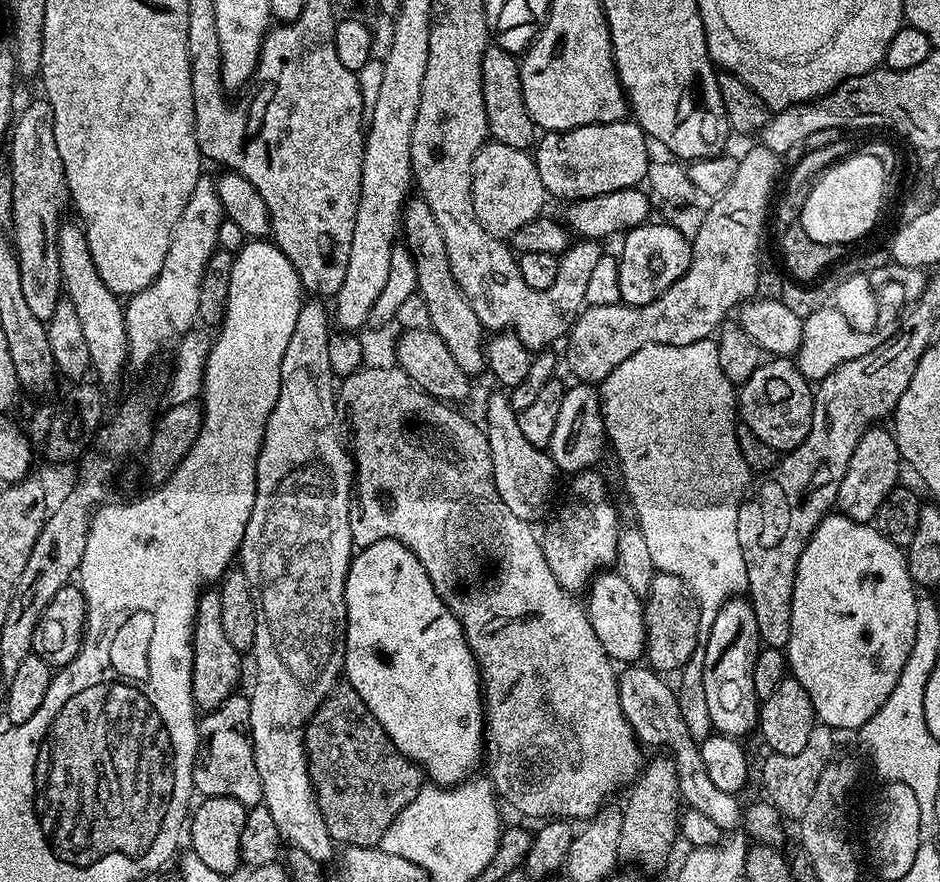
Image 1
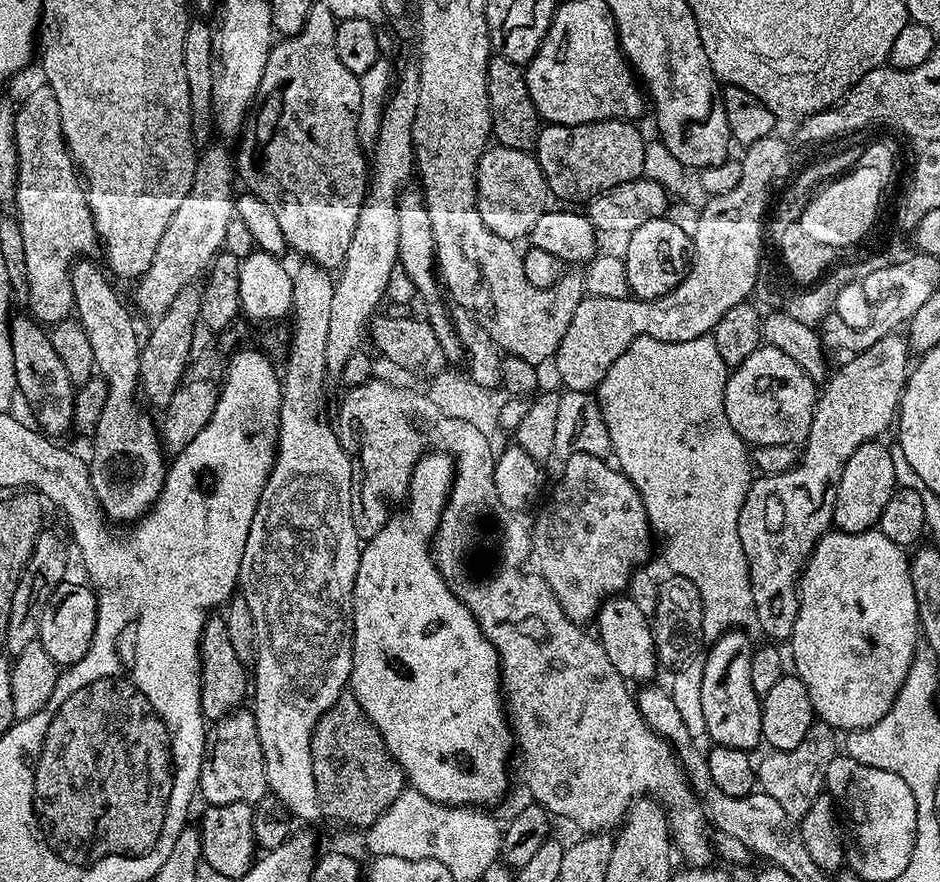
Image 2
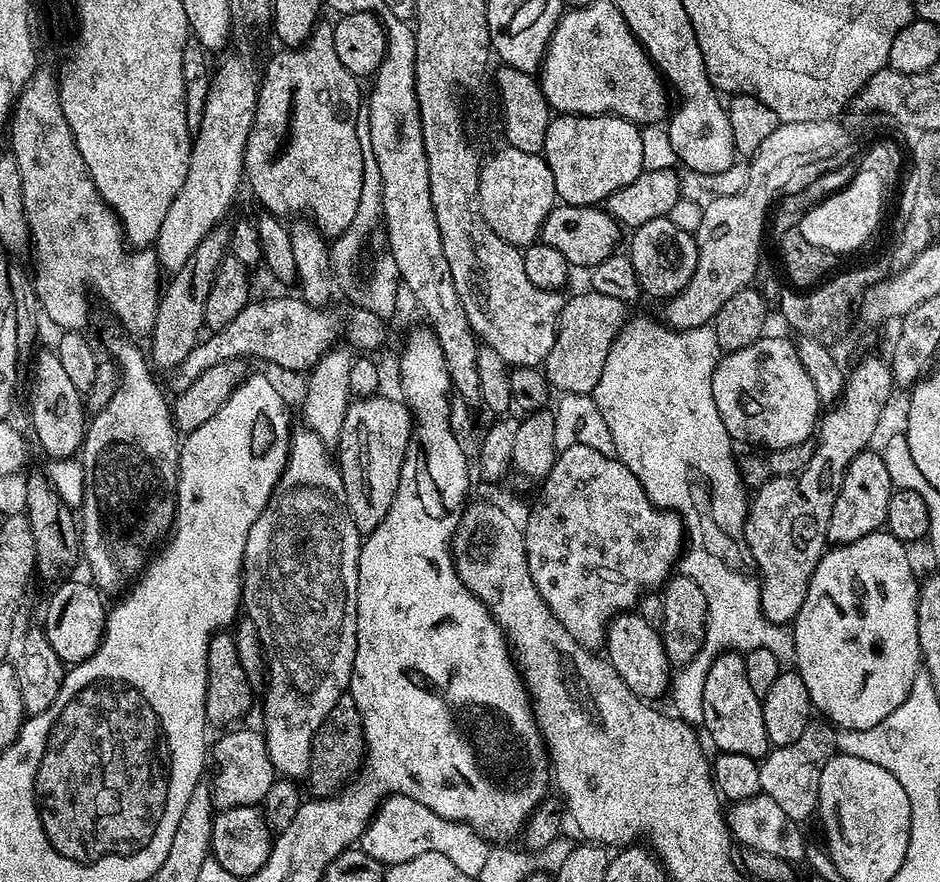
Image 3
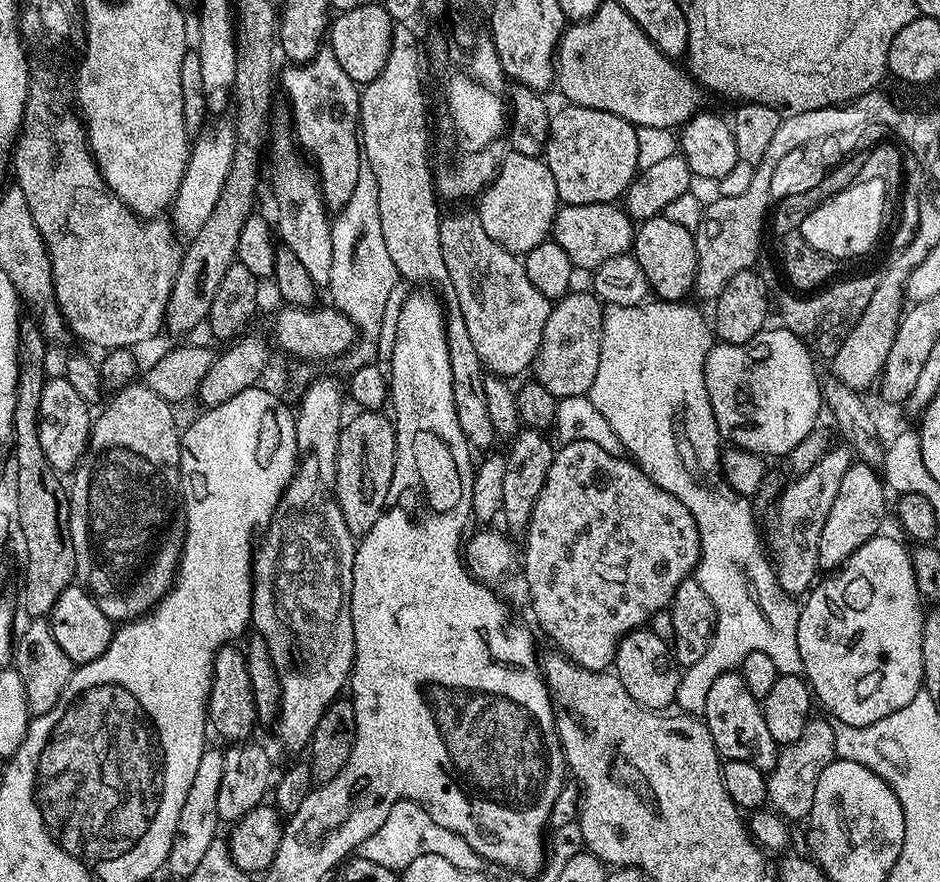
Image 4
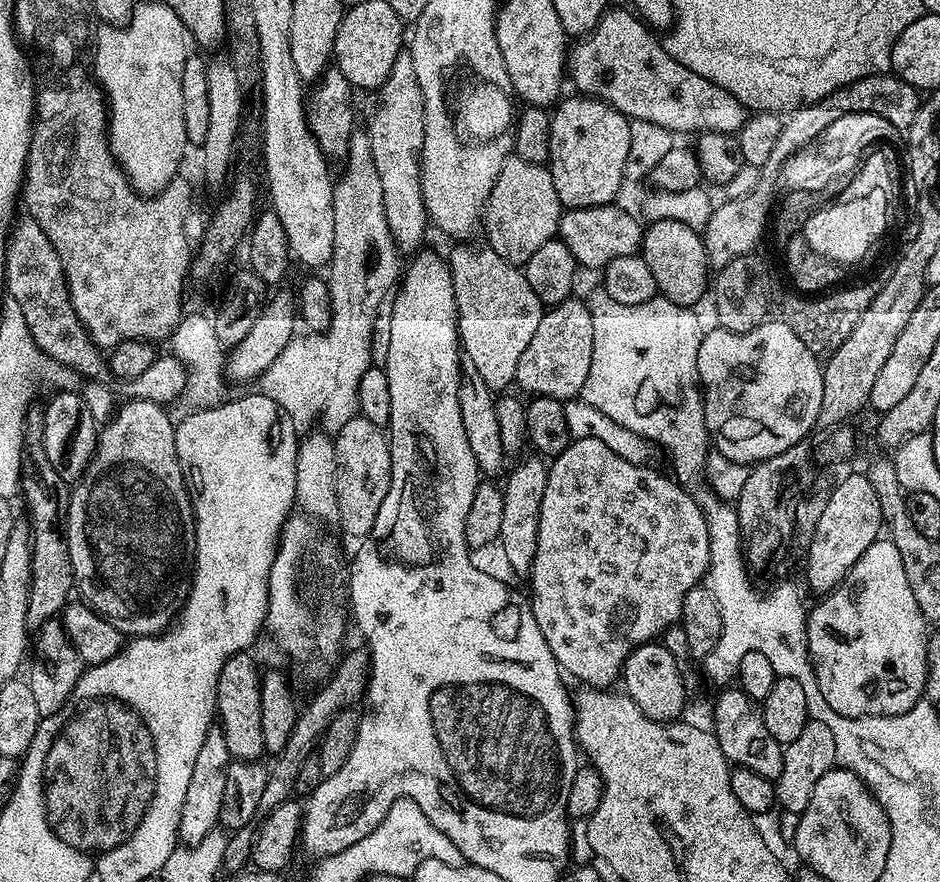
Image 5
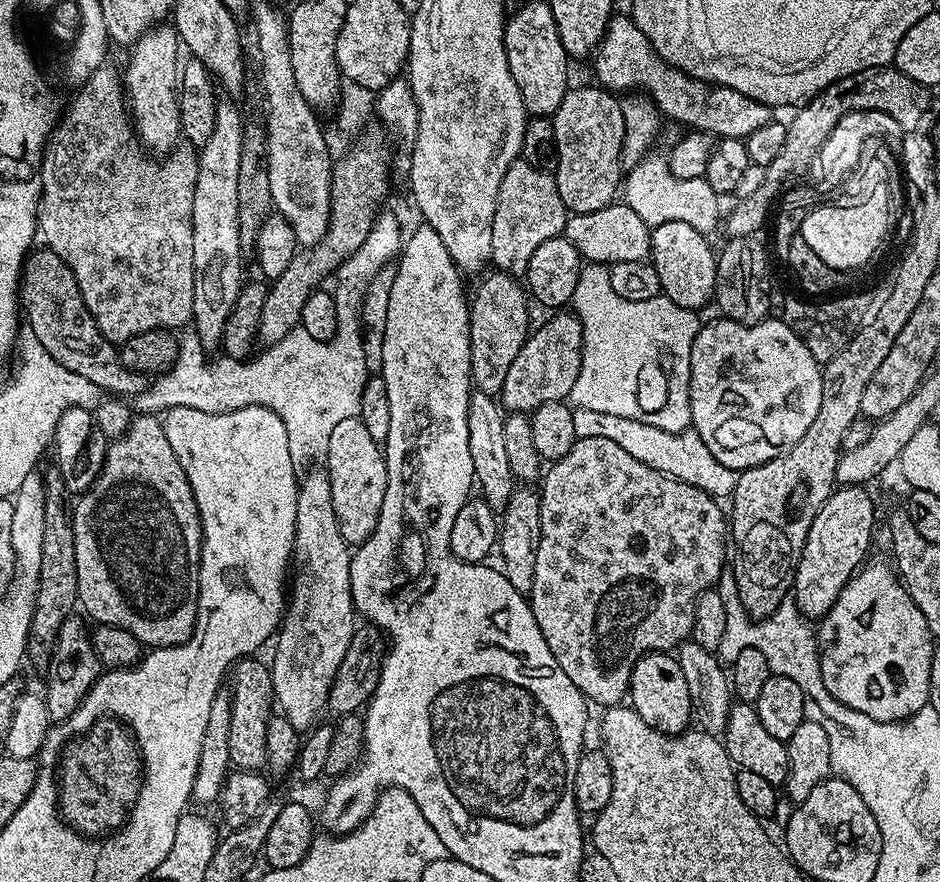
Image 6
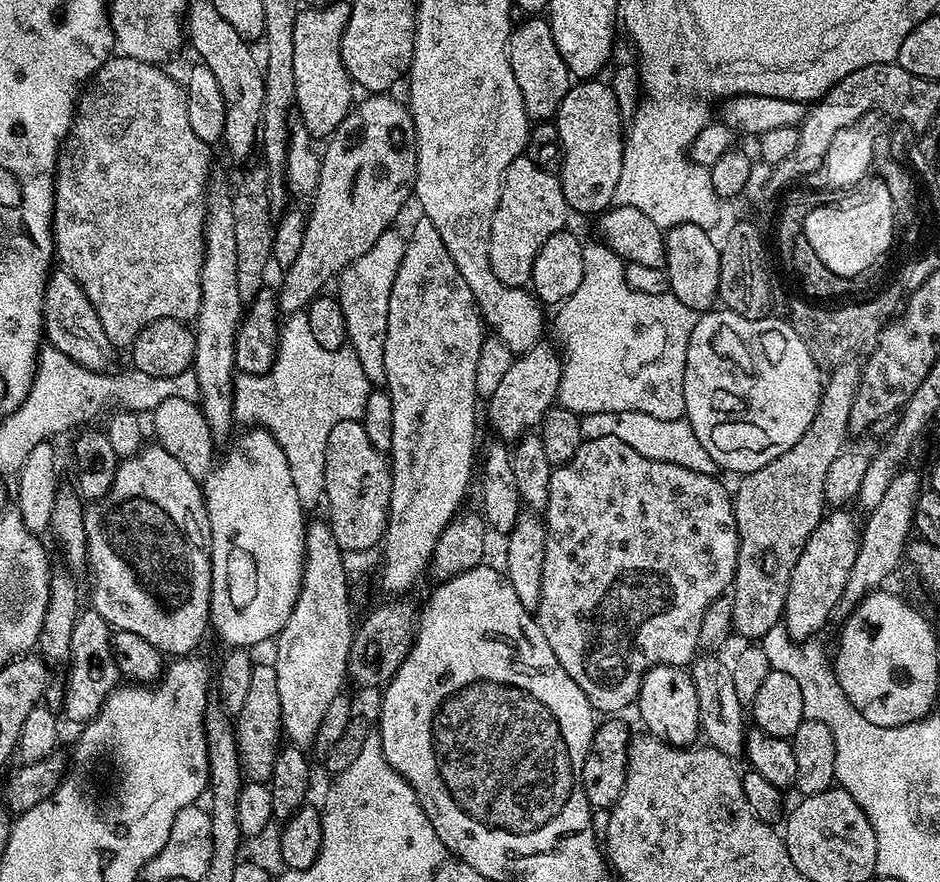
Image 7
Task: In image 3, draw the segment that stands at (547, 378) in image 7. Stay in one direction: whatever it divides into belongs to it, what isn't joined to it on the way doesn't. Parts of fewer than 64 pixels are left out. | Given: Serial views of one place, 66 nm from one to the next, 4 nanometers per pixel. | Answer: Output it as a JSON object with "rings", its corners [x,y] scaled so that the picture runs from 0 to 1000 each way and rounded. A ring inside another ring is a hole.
{"rings":[[[629,329],[617,331],[614,336],[605,334],[600,342],[600,350],[591,371],[589,392],[579,407],[577,421],[583,427],[583,434],[593,446],[619,447],[624,449],[636,438],[636,429],[640,429],[640,420],[645,410],[645,401],[649,401],[649,392],[669,362],[669,346],[657,338],[648,338],[645,333],[636,333]]]}

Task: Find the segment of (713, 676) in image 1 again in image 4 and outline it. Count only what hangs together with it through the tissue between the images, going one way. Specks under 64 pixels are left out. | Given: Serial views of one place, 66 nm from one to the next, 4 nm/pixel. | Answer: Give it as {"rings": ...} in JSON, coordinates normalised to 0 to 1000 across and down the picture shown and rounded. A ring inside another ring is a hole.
{"rings":[[[780,760],[760,769],[755,783],[751,787],[751,805],[747,810],[749,822],[760,837],[762,851],[770,862],[798,864],[814,878],[821,875],[830,858],[830,848],[815,824],[815,814],[810,795],[793,778],[786,761]]]}

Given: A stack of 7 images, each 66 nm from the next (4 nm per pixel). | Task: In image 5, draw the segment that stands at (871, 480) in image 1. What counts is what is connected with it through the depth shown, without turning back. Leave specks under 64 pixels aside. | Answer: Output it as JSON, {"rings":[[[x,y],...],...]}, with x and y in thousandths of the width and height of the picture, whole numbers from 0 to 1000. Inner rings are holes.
{"rings":[[[922,539],[902,540],[891,545],[885,559],[880,559],[874,587],[870,587],[870,596],[862,605],[861,612],[864,613],[860,617],[860,636],[855,639],[855,653],[868,673],[886,671],[900,655],[909,637],[926,624],[931,612],[937,611],[940,598],[938,574]]]}

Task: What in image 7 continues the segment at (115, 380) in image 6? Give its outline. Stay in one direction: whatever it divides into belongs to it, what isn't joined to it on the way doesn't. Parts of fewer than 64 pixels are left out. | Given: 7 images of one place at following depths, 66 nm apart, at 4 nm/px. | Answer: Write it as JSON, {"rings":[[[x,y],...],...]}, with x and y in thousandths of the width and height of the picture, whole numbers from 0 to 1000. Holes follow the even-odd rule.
{"rings":[[[60,307],[52,312],[51,322],[47,327],[46,380],[50,389],[66,397],[70,406],[83,410],[88,417],[95,417],[98,422],[115,422],[118,418],[121,391],[117,383],[113,383],[109,365],[104,365],[104,356],[100,347],[96,347],[96,338],[91,338],[87,324],[83,324],[83,320],[73,308]]]}

